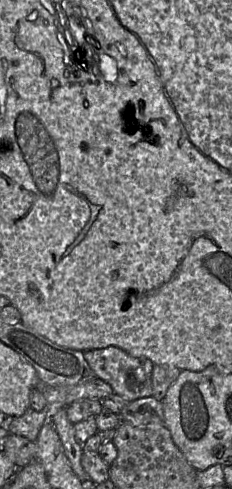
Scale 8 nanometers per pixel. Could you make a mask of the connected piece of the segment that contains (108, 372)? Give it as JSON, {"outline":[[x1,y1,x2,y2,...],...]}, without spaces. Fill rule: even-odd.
{"outline":[[116,346,83,351,83,355,96,377,110,384,115,394,128,402,152,396,152,371,154,363,146,357,133,357]]}

